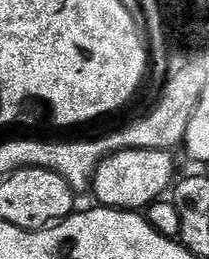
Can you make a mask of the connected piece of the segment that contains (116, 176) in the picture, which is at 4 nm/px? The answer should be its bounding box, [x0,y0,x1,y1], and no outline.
[92,150,175,211]

